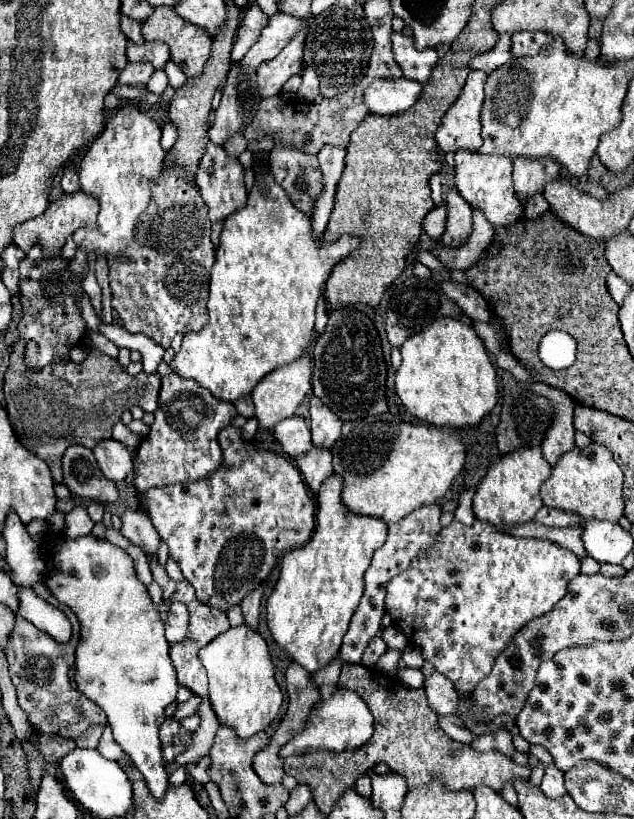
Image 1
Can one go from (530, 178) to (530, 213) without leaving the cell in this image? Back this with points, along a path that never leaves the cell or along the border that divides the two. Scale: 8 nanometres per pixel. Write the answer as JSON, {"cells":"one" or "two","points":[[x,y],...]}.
{"cells":"two","points":[[523,205],[531,197],[533,197],[533,195],[543,192]]}

